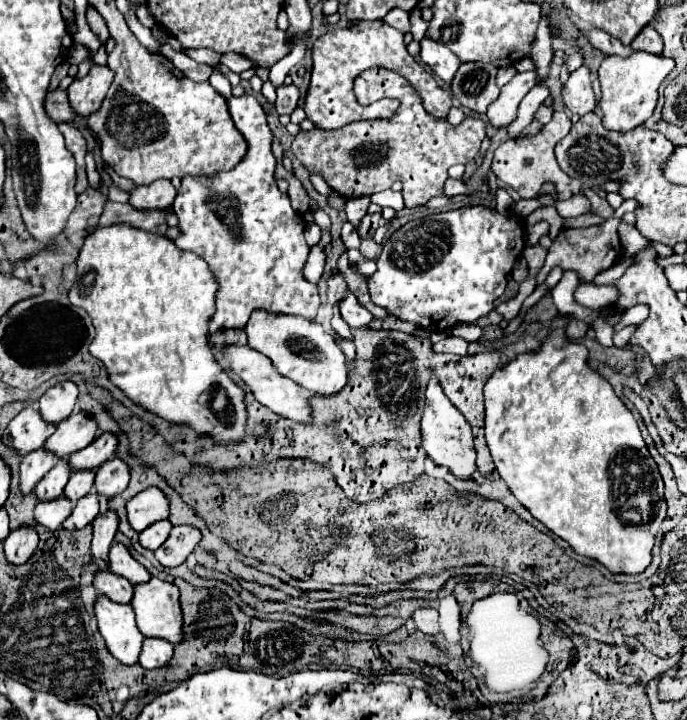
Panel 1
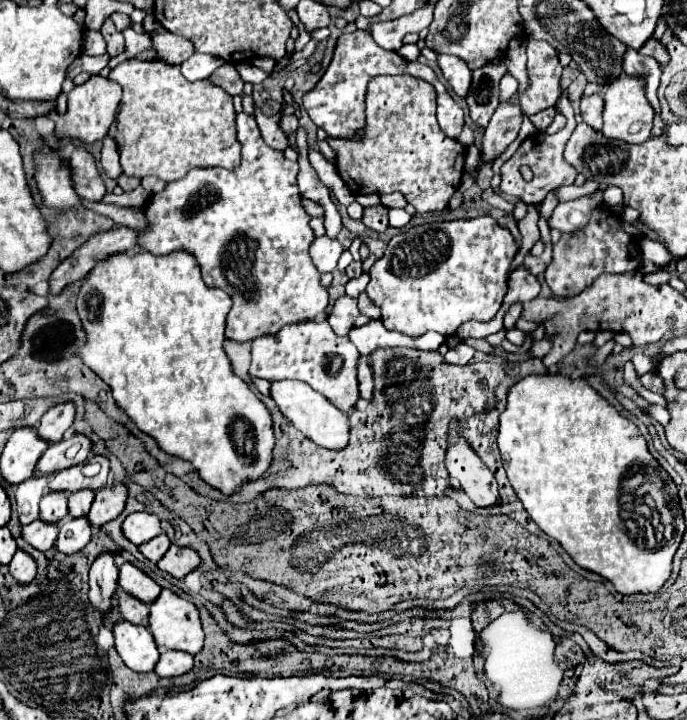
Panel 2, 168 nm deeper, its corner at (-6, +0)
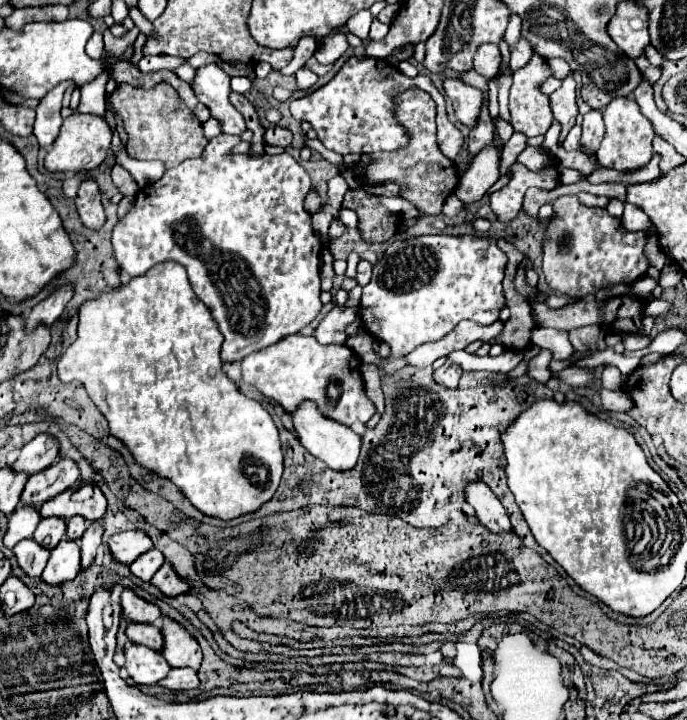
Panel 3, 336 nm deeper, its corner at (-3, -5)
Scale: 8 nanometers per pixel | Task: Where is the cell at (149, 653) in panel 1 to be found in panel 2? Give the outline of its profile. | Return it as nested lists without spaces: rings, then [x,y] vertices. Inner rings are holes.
[[[163,651],[159,665],[155,667],[155,673],[159,677],[179,677],[193,669],[193,657],[189,653],[179,651]]]

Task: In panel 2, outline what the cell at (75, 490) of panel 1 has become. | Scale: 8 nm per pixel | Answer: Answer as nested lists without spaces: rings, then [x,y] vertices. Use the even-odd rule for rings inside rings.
[[[73,493],[69,497],[69,515],[75,519],[75,517],[85,517],[91,509],[91,503],[93,503],[93,495],[95,493]]]

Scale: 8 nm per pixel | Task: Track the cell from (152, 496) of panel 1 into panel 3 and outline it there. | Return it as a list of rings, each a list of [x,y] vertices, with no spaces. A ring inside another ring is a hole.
[[[126,530],[126,532],[114,534],[108,540],[108,546],[110,546],[112,556],[118,562],[132,564],[142,552],[146,552],[146,550],[152,548],[152,540],[142,530]]]

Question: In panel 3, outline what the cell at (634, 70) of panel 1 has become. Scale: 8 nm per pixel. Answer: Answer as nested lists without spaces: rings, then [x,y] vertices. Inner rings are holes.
[[[614,98],[606,108],[604,108],[604,124],[606,124],[606,134],[600,144],[600,150],[596,152],[596,160],[614,170],[632,170],[632,168],[642,168],[650,162],[654,150],[652,150],[652,140],[654,140],[654,128],[650,120],[640,114],[640,106],[632,98]]]

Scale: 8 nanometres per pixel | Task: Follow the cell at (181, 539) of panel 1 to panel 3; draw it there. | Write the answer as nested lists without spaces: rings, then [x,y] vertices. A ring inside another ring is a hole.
[[[164,562],[164,564],[160,566],[160,570],[152,576],[150,582],[152,582],[156,588],[160,588],[160,592],[166,594],[166,596],[178,596],[178,594],[190,590],[188,582],[186,582],[184,578],[180,578],[180,576],[172,570],[172,566],[168,566],[168,562]]]

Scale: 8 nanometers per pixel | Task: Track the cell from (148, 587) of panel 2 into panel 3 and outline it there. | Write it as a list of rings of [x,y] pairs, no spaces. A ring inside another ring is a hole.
[[[124,588],[122,590],[120,604],[122,604],[122,612],[128,616],[130,622],[152,624],[154,620],[160,618],[160,608],[156,604],[146,602],[140,596],[136,596],[134,590],[130,590],[130,588]]]

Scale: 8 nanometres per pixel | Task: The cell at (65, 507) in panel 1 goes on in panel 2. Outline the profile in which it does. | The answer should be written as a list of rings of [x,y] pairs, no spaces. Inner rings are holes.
[[[33,521],[31,525],[25,525],[21,529],[21,537],[31,545],[35,547],[37,551],[45,553],[53,547],[55,543],[55,537],[57,537],[57,531],[59,527],[57,525],[43,525],[43,521]]]

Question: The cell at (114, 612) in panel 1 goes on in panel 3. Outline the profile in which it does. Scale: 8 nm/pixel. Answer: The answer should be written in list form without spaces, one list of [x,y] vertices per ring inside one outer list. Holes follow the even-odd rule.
[[[128,642],[124,646],[124,656],[124,668],[136,684],[156,684],[158,680],[168,676],[170,666],[156,650],[148,650],[146,646],[134,646],[134,642]]]

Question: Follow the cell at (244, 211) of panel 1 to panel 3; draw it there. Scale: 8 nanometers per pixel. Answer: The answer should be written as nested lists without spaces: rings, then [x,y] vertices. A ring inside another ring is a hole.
[[[218,134],[216,138],[212,138],[204,150],[204,154],[200,158],[192,158],[192,160],[184,160],[180,166],[166,170],[166,174],[154,182],[148,184],[144,188],[140,188],[140,192],[136,194],[136,202],[132,206],[132,210],[114,226],[114,234],[112,234],[112,246],[114,246],[114,256],[120,264],[122,270],[126,270],[132,278],[138,274],[144,274],[146,270],[150,270],[154,264],[158,264],[158,260],[176,260],[178,264],[182,264],[188,272],[192,290],[196,292],[196,296],[212,310],[214,320],[220,326],[220,332],[224,336],[224,344],[222,344],[222,360],[226,362],[234,362],[234,360],[242,360],[244,356],[262,350],[274,342],[278,342],[280,338],[294,334],[298,330],[302,330],[306,324],[310,324],[322,310],[322,302],[320,302],[320,276],[318,276],[318,256],[322,250],[322,242],[314,236],[312,226],[310,226],[310,214],[304,210],[304,198],[312,188],[310,176],[306,174],[306,170],[286,152],[278,154],[278,156],[252,156],[252,154],[232,154],[232,148],[236,144],[240,144],[242,138],[240,136],[228,136],[228,134]]]

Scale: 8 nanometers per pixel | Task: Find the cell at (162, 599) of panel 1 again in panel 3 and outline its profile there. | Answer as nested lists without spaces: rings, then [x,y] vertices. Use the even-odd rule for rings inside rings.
[[[162,616],[162,628],[164,634],[164,650],[162,656],[170,666],[188,666],[198,670],[202,662],[202,648],[198,640],[176,620],[170,616]]]

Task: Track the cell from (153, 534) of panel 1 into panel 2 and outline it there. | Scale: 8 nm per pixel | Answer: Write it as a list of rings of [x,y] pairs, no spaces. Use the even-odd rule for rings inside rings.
[[[157,535],[157,537],[153,537],[151,541],[147,541],[147,543],[143,543],[141,547],[139,547],[139,551],[151,561],[151,563],[159,563],[159,559],[167,553],[167,549],[169,549],[169,545],[171,545],[171,541],[167,541],[167,535]]]

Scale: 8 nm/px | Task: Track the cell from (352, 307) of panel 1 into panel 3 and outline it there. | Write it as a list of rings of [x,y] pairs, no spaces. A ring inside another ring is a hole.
[[[334,306],[324,320],[318,324],[314,336],[322,344],[344,344],[346,342],[346,326],[350,326],[354,320],[358,320],[358,308],[348,306]]]

